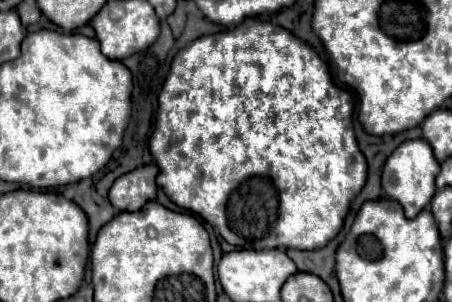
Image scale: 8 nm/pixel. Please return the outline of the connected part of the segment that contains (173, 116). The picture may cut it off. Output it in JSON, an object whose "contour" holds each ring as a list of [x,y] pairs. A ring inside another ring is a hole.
{"contour":[[[245,19],[241,25],[233,29],[195,39],[173,57],[171,71],[159,93],[157,121],[149,139],[149,151],[155,163],[159,165],[159,177],[157,177],[159,188],[167,193],[167,197],[177,207],[201,215],[209,225],[213,225],[219,231],[219,235],[229,245],[235,247],[247,245],[247,249],[311,251],[325,247],[341,231],[345,215],[349,211],[349,203],[361,191],[367,179],[367,163],[357,147],[351,117],[353,117],[353,97],[331,81],[327,63],[307,43],[291,35],[287,29],[279,25],[271,25],[269,21]]]}

